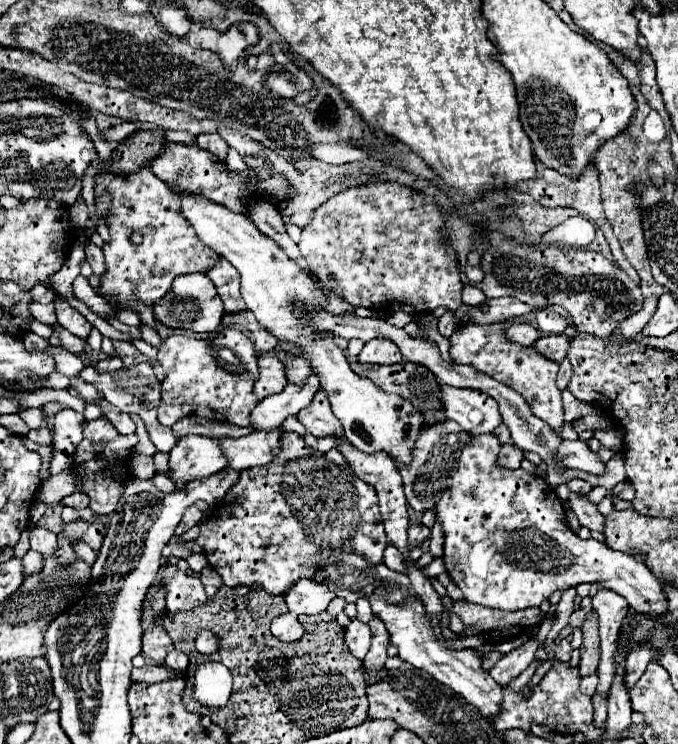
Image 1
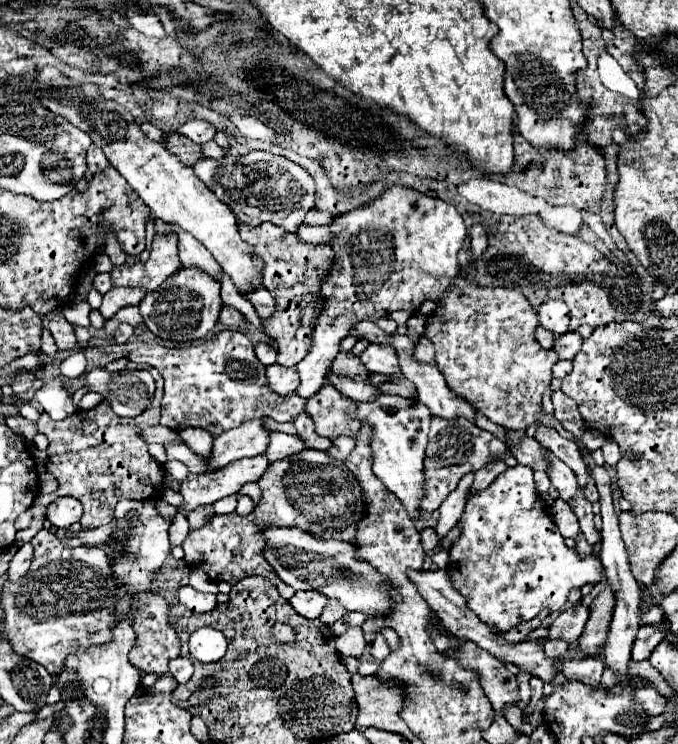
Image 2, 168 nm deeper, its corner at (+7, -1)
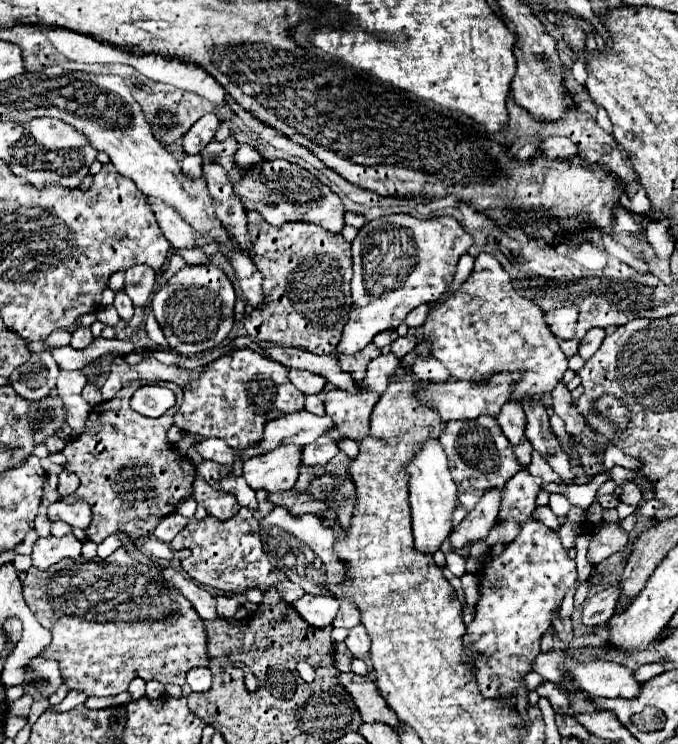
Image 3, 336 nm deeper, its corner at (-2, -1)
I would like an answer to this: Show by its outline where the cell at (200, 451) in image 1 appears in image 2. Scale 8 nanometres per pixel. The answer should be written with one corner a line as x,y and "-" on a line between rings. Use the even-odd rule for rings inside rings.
259,419
247,421
231,431
213,437
213,449
205,459
207,463
211,463
211,467
221,469
237,459
263,455
267,447
267,437
269,431
261,425

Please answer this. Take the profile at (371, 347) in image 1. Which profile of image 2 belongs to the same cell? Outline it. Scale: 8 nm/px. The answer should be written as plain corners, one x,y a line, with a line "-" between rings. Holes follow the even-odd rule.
371,343
363,353
361,353
361,361
369,371
383,371
387,375
395,375
401,371
399,367
399,359
397,359
397,351
389,345
375,345

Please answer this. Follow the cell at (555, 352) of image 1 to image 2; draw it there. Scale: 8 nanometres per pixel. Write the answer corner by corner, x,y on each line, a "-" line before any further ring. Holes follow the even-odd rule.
565,333
563,337
557,337
557,339
555,339
553,349
555,349
555,353
559,355
559,359
573,359
575,353
579,351
581,343
583,343
583,341
581,341
581,337
579,337
577,333

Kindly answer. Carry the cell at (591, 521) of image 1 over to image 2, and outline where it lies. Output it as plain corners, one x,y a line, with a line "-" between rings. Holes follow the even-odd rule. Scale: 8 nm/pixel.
547,451
547,459
553,463
553,469
549,471
549,479
553,483
553,487
559,491
559,497
563,501
571,501
575,497
575,491
579,491
575,473
559,459
555,459
555,455
551,451

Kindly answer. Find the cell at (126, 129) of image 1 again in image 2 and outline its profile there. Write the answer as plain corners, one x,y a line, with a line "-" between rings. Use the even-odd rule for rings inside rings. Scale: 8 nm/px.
150,123
141,124
142,132
150,139
159,143
165,141
164,133

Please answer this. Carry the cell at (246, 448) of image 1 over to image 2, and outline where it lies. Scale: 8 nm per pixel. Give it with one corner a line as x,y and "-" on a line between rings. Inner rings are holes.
271,431
271,435
269,435
269,445
267,445
267,451
265,451
265,457
271,459
271,461
287,459
287,457
291,457
293,453
299,453
301,449
307,449
307,445
305,445
299,437
287,435
287,433

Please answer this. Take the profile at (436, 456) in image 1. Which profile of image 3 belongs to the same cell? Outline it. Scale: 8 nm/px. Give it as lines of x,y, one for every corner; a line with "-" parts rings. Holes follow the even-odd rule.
482,415
480,419
468,421
448,421
446,431
440,437
444,453
448,455
448,469
458,487
458,505
472,511
480,501
480,495
488,491
488,487
504,487
504,483
518,473
520,465
512,453
512,445
504,439
500,425
494,417

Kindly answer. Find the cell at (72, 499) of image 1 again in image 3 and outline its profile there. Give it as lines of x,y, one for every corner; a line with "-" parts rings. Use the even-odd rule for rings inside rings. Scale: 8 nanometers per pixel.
56,501
48,507
48,519
50,521
66,521
68,525
72,527
78,527
78,529
86,529
88,523
92,521
92,511
86,503
78,501
74,505
68,505
64,501

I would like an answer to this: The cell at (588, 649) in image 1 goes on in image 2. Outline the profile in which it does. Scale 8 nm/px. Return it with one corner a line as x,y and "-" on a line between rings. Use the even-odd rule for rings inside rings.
607,587
589,605
589,621
579,637
579,649
585,655
597,655
601,651
607,639
611,613
613,613
613,593

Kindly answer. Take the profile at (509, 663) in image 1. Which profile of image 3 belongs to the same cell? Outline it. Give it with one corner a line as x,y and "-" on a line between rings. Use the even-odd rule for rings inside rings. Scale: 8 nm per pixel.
612,585
612,587
602,589
600,593
592,595
584,607
584,625
588,625
588,627
604,625
614,615
616,599
620,599
618,585

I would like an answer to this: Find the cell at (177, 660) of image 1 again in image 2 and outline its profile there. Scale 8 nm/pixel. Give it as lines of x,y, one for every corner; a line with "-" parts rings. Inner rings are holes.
185,657
171,659
169,673
177,679
177,683
187,683
191,679
191,675
193,675
193,663
191,663
191,659
185,659

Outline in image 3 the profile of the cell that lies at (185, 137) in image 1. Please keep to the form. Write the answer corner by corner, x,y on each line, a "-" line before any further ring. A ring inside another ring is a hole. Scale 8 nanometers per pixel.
240,145
238,151
236,151
236,165
242,167
242,169
254,167
254,165
258,165
262,161
264,161
262,155
252,145

